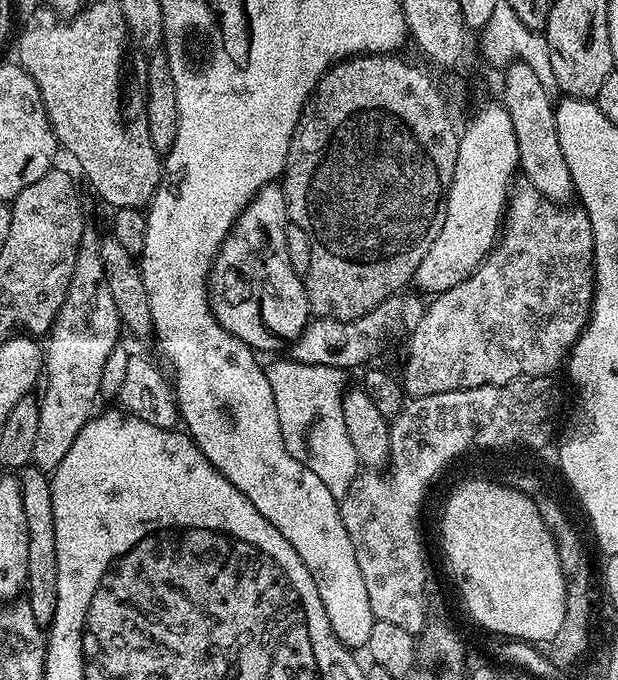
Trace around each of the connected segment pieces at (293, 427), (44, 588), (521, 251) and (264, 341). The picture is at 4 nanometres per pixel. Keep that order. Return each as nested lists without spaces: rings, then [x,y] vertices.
[[[291,358],[276,360],[265,367],[264,373],[270,382],[270,390],[274,390],[274,406],[278,406],[278,426],[282,426],[282,442],[286,442],[286,450],[302,466],[314,470],[322,482],[340,501],[350,490],[350,482],[354,482],[356,473],[361,471],[360,459],[354,454],[354,445],[350,443],[350,434],[346,434],[346,421],[343,417],[343,398],[346,391],[344,384],[345,369],[334,366],[310,366],[306,362],[298,362]]]
[[[29,466],[19,473],[22,510],[26,514],[26,534],[30,534],[30,558],[26,561],[26,599],[30,611],[34,613],[34,622],[41,626],[52,623],[54,612],[58,610],[58,546],[54,542],[54,502],[52,501],[52,481],[49,473],[41,468]]]
[[[524,186],[520,193],[517,191],[511,197],[506,209],[502,231],[499,233],[496,244],[492,247],[492,253],[485,258],[458,286],[450,290],[433,295],[427,303],[418,326],[410,333],[412,341],[408,344],[408,361],[404,364],[402,371],[402,383],[404,391],[409,397],[429,396],[430,394],[442,394],[453,392],[463,388],[477,388],[487,384],[508,384],[511,380],[534,380],[537,378],[548,378],[551,372],[561,371],[562,365],[567,361],[568,354],[576,345],[586,325],[588,317],[592,314],[592,296],[596,293],[596,278],[592,263],[594,262],[594,234],[592,223],[584,212],[583,207],[561,206],[553,204],[551,200],[544,199],[541,192],[531,186]]]
[[[273,182],[260,188],[222,242],[208,274],[208,298],[216,321],[260,354],[291,345],[312,316],[303,279],[290,266],[286,251],[289,223],[283,187]]]

